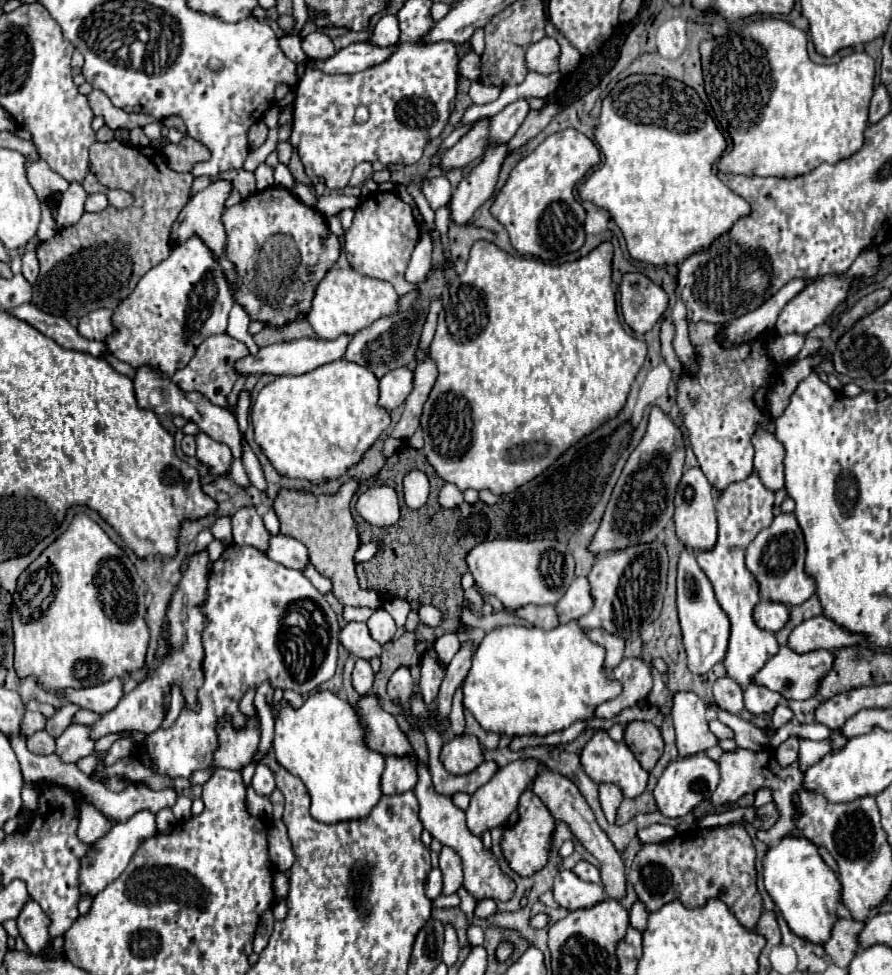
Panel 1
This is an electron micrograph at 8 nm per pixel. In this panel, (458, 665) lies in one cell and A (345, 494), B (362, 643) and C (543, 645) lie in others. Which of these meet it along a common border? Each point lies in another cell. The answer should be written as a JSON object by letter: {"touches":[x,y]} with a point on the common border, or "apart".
{"A":"apart","B":"apart","C":{"touches":[468,670]}}

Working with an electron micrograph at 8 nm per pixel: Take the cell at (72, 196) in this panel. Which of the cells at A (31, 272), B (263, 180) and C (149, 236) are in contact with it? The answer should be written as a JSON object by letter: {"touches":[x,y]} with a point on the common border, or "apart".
{"A":"apart","B":"apart","C":{"touches":[74,223]}}

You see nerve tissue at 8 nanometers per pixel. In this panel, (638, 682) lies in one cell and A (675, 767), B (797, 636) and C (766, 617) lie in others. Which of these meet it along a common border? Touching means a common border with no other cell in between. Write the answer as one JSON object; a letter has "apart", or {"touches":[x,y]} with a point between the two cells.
{"A":"apart","B":"apart","C":"apart"}

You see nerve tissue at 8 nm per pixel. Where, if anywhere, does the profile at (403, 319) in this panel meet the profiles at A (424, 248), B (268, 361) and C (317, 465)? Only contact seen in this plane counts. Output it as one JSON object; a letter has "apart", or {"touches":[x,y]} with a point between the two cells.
{"A":{"touches":[426,277]},"B":{"touches":[347,346]},"C":{"touches":[361,365]}}

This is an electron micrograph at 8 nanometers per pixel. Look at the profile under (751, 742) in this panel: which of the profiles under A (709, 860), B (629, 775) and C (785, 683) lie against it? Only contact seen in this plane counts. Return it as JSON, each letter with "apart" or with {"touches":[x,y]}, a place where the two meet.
{"A":"apart","B":"apart","C":"apart"}

